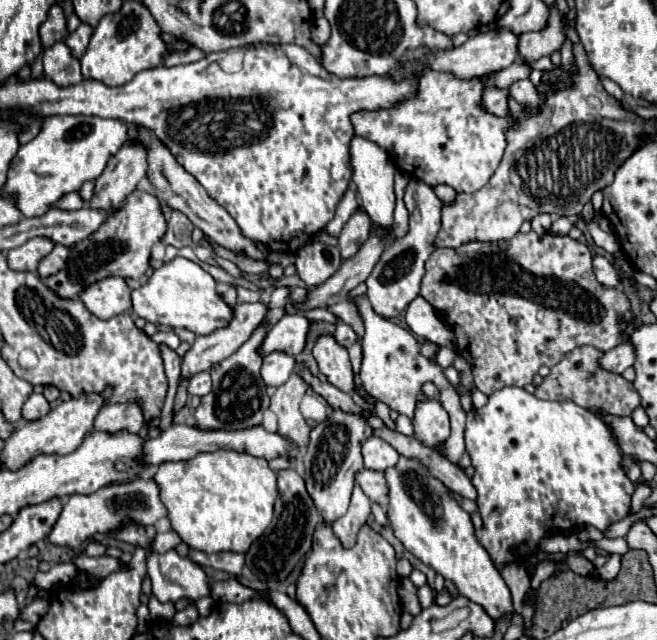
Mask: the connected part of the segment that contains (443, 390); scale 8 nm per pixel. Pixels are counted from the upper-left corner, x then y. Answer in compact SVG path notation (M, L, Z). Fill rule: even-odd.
M365 296L355 298L355 302L359 304L359 308L363 308L363 322L365 322L365 336L361 340L363 360L361 360L359 376L361 376L361 382L363 382L365 390L367 390L367 394L377 398L379 402L387 404L397 414L405 414L405 416L413 418L417 404L429 400L425 396L425 392L423 392L423 386L427 382L435 384L437 390L439 390L439 402L447 410L449 420L451 420L451 434L441 444L437 444L437 450L439 450L441 456L445 456L447 460L457 464L461 460L461 456L465 454L465 442L463 442L465 410L461 406L457 390L445 378L443 368L437 362L433 362L431 358L425 358L421 354L421 346L419 346L417 338L409 330L403 330L401 326L393 324L391 320L375 314L375 310L371 308L371 304L369 304L369 300Z

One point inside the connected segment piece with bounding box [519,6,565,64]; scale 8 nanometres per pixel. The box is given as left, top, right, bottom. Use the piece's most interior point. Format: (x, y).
(532, 45)

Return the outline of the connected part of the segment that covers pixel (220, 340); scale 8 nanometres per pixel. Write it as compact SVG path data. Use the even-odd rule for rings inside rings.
M263 302L237 304L235 320L231 320L227 328L219 328L219 332L213 332L207 336L197 336L197 340L191 344L187 354L181 358L181 380L189 380L199 372L209 372L219 360L225 360L227 356L231 356L241 344L245 344L253 336L253 332L259 326L265 326L265 324L267 324L267 306Z

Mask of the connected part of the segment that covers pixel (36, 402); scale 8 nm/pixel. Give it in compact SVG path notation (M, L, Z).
M33 392L33 394L27 398L27 402L23 404L23 420L27 420L27 422L39 420L39 418L47 416L49 410L51 410L51 406L49 406L49 402L45 400L45 396Z

